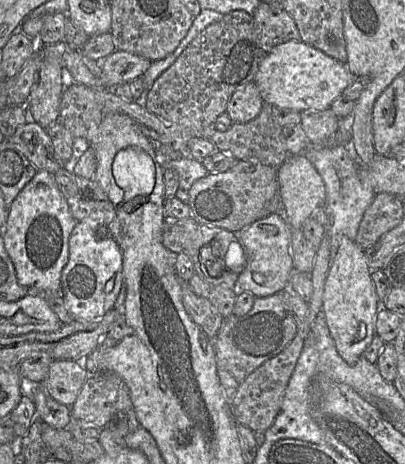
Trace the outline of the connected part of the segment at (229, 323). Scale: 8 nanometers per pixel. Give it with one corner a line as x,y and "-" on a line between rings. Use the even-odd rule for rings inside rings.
279,293
256,297
250,311
241,316
223,318
213,342
217,366
230,372
238,383
268,359
280,353
296,336
297,326
291,313
285,308

